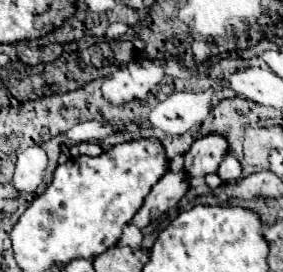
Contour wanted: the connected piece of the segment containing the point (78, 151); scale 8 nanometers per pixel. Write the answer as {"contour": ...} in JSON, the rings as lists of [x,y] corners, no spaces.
{"contour":[[[77,143],[77,145],[71,145],[69,147],[69,153],[71,153],[71,157],[77,157],[77,155],[91,155],[91,157],[95,157],[95,155],[99,155],[103,149],[97,145],[97,143]]]}

